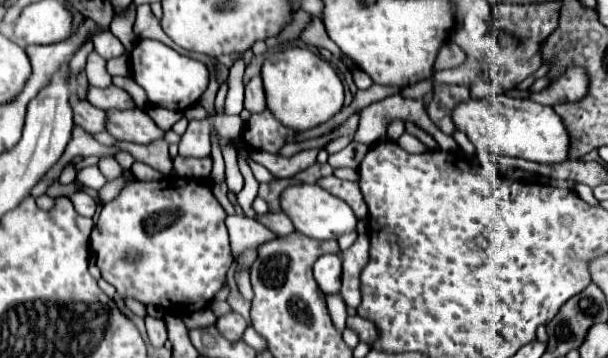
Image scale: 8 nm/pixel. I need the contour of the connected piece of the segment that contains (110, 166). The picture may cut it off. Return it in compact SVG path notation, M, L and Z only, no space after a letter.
M101 157L101 161L99 161L99 169L101 169L101 173L105 175L105 179L117 179L121 173L123 173L123 169L119 167L119 163L115 163L115 159L113 157Z

